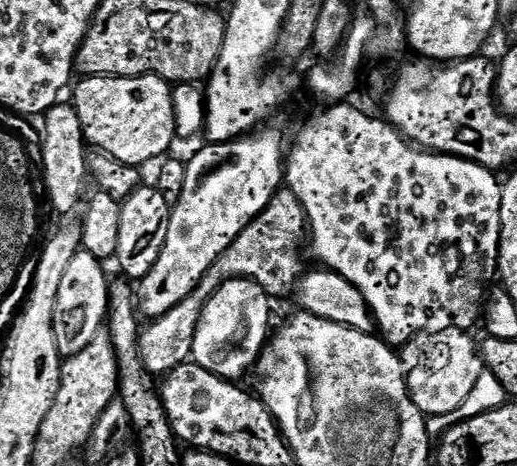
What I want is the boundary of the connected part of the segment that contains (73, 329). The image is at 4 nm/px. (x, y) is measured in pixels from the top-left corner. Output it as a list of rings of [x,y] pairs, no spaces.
[[[78,250],[76,257],[60,281],[60,297],[56,297],[56,339],[64,357],[76,355],[88,349],[88,345],[103,330],[110,309],[110,279],[103,260],[92,257],[92,253]]]

